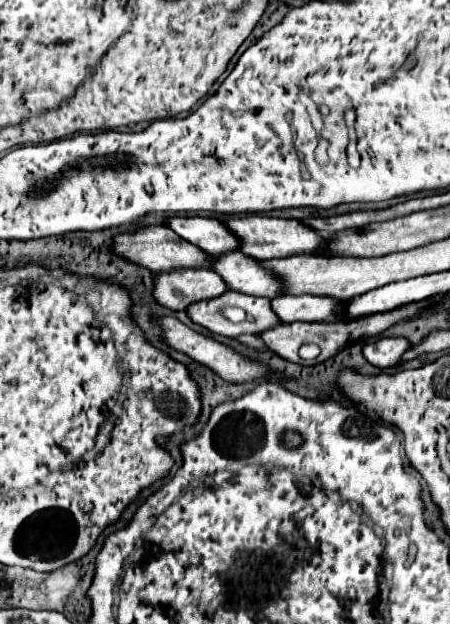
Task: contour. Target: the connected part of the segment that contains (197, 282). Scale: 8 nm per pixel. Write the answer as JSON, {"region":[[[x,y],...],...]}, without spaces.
{"region":[[[171,272],[171,274],[157,274],[155,278],[155,292],[159,304],[171,310],[187,310],[191,304],[199,300],[211,300],[225,294],[229,286],[217,272]]]}

